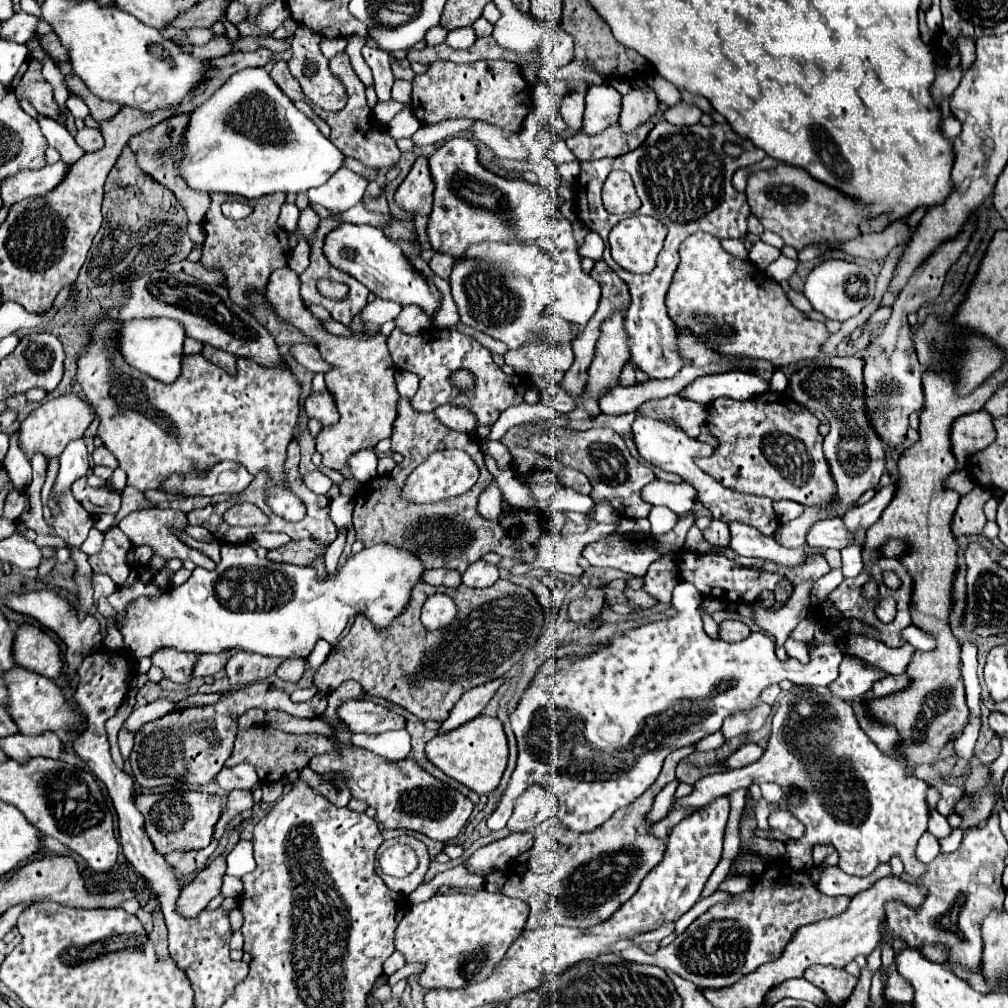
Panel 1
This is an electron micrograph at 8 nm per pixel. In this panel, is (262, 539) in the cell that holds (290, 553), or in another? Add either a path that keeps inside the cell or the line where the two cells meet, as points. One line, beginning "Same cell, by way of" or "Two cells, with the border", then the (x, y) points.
Two cells, with the border (269, 551), (281, 548), (282, 546), (288, 544), (288, 542), (291, 542), (291, 540)

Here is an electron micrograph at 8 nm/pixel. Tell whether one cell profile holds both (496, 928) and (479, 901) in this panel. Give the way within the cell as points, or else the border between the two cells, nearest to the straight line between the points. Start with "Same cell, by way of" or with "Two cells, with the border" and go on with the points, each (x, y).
Same cell, by way of (497, 911)

